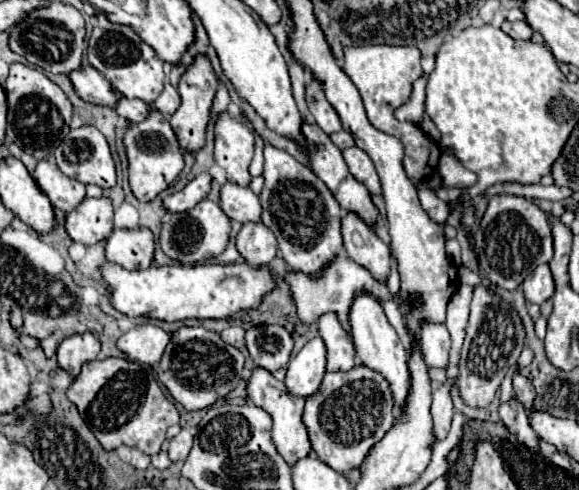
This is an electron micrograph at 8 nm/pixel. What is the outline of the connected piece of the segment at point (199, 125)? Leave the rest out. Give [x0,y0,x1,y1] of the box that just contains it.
[169,54,217,152]

